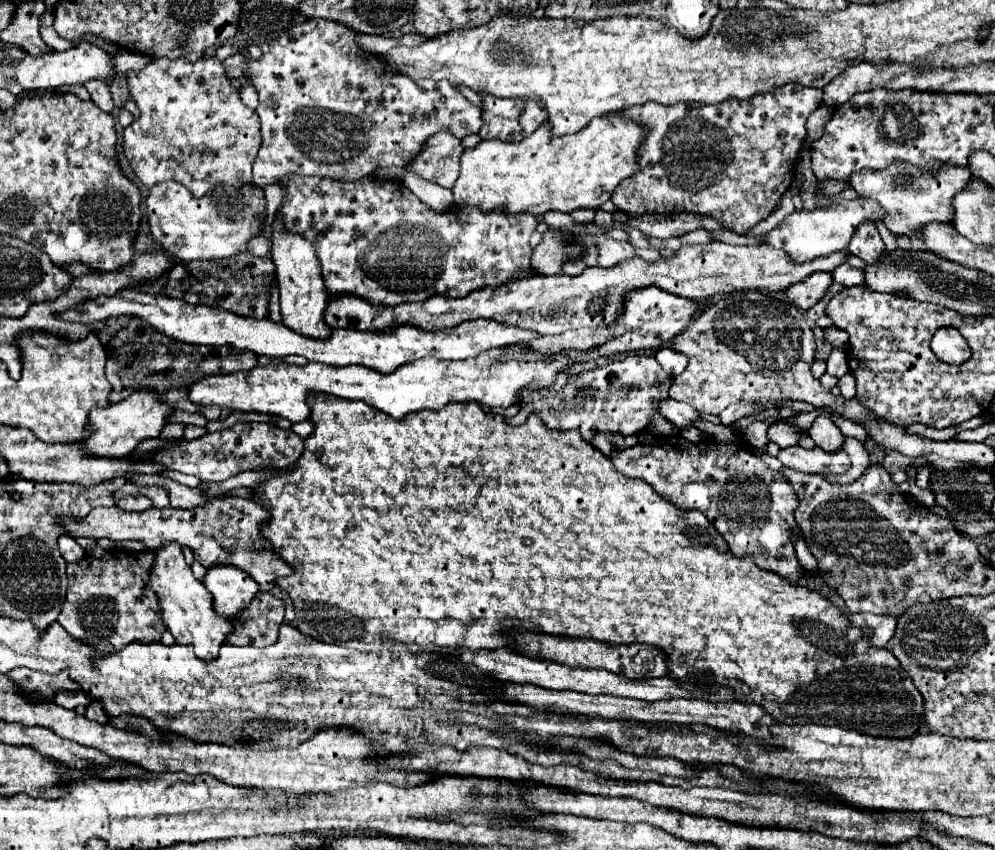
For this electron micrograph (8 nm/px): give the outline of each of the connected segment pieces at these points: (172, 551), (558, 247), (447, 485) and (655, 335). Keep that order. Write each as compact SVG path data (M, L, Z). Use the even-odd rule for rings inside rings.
M166 545L156 553L154 569L150 573L152 589L156 589L160 597L160 605L164 611L164 623L168 631L174 635L176 643L192 645L194 653L202 661L212 661L218 657L220 645L224 645L226 637L232 633L230 617L222 617L212 607L212 595L208 589L192 575L192 569L186 565L180 545Z
M548 229L542 237L540 247L536 247L532 253L532 269L536 269L536 273L540 275L558 275L560 267L566 261L580 259L584 253L586 253L584 245L576 241L560 243L554 239L554 229Z
M326 393L310 395L308 405L312 409L310 421L316 429L306 439L304 457L296 461L294 471L274 477L254 489L254 501L272 513L272 521L262 527L262 535L274 545L276 553L294 567L294 573L290 577L280 577L276 587L290 593L302 633L314 635L330 645L346 645L370 635L400 643L432 643L432 621L454 619L468 627L486 623L486 637L490 637L492 643L486 647L464 647L468 651L512 647L512 627L530 633L594 639L608 645L648 643L668 657L668 677L674 681L702 689L702 693L716 693L720 687L730 687L736 693L736 699L758 703L776 723L838 725L864 735L894 739L906 739L920 733L920 725L924 723L924 697L920 697L920 691L914 687L908 673L904 673L896 657L888 649L874 647L868 641L870 629L856 631L846 613L832 601L816 591L792 585L772 571L760 569L750 555L732 555L728 543L702 511L682 511L666 497L658 495L648 483L620 475L610 457L583 440L578 430L551 431L544 427L538 415L530 415L520 427L512 427L502 415L486 413L478 403L448 403L436 411L422 409L408 413L408 417L400 421L362 401L346 401Z
M652 285L648 289L640 289L636 293L628 293L624 313L614 323L618 327L624 327L626 333L608 341L608 345L602 345L600 349L594 349L592 353L582 353L580 361L586 361L586 357L590 361L590 359L600 359L600 357L608 357L608 355L616 355L616 353L624 353L624 351L658 349L664 343L668 343L670 339L674 339L678 333L682 333L688 327L688 323L692 321L692 317L698 313L698 309L700 309L698 301L666 293L656 285Z

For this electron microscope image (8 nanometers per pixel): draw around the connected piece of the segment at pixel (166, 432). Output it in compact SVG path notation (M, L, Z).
M169 423L163 428L160 439L178 439L183 437L184 424Z

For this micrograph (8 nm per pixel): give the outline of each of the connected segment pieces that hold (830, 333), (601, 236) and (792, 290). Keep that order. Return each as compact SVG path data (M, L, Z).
M828 329L828 331L824 331L824 339L832 347L844 350L848 345L849 335L841 329Z
M596 233L596 247L598 247L598 263L602 267L612 267L622 259L634 257L634 247L624 241L614 241L606 233Z
M812 273L802 283L790 285L786 289L786 295L792 301L792 305L796 305L802 311L808 311L810 307L814 307L824 297L824 293L832 285L832 281L834 281L832 273Z

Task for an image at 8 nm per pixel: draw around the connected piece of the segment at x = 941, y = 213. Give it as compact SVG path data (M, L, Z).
M890 165L890 169L884 171L864 171L850 177L850 185L858 191L862 197L872 197L886 209L884 225L890 229L892 235L908 235L912 239L910 249L912 251L930 251L920 239L918 231L932 221L940 223L952 223L954 207L952 197L960 191L964 191L970 185L970 171L968 169L938 169L936 175L920 173L914 165Z

